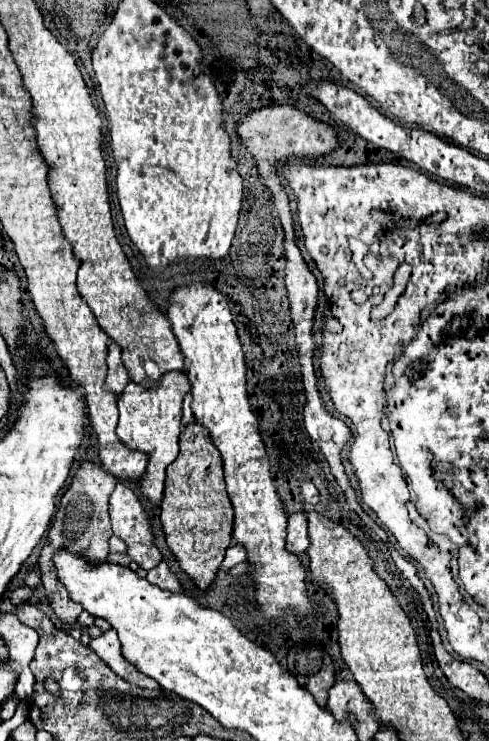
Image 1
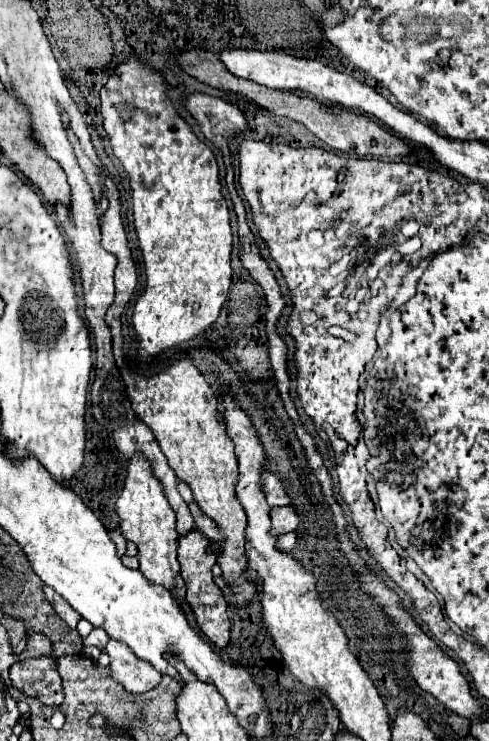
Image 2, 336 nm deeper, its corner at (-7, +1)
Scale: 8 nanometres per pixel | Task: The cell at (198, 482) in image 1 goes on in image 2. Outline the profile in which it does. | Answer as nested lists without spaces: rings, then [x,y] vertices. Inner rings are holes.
[[[190,531],[184,535],[184,539],[178,539],[178,563],[180,563],[180,575],[186,583],[186,601],[194,611],[196,623],[200,631],[218,647],[224,649],[230,643],[230,619],[228,619],[228,605],[222,595],[222,591],[212,581],[212,565],[216,563],[216,555],[208,555],[206,549],[212,545],[200,531]]]

